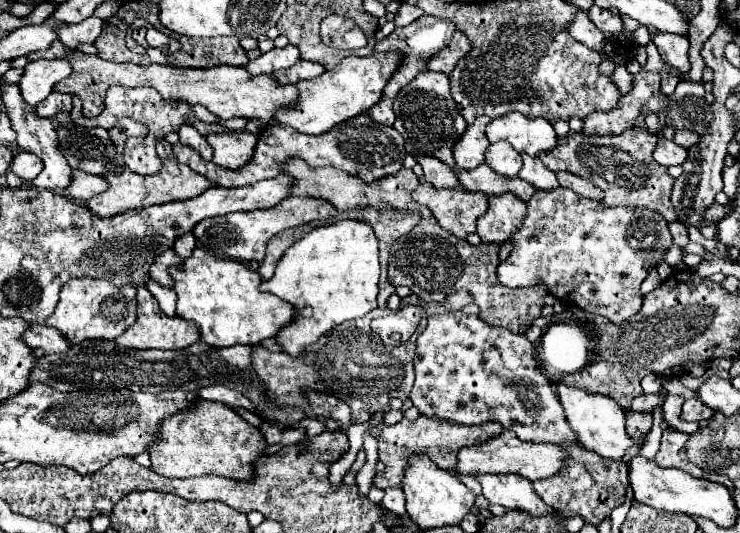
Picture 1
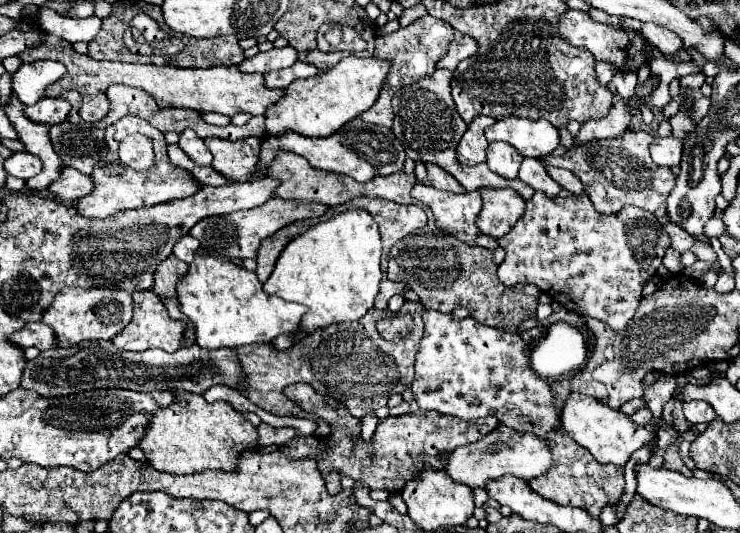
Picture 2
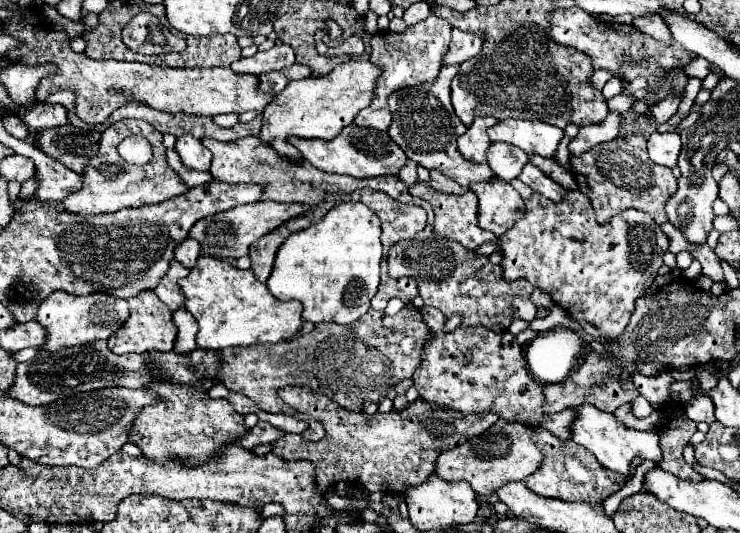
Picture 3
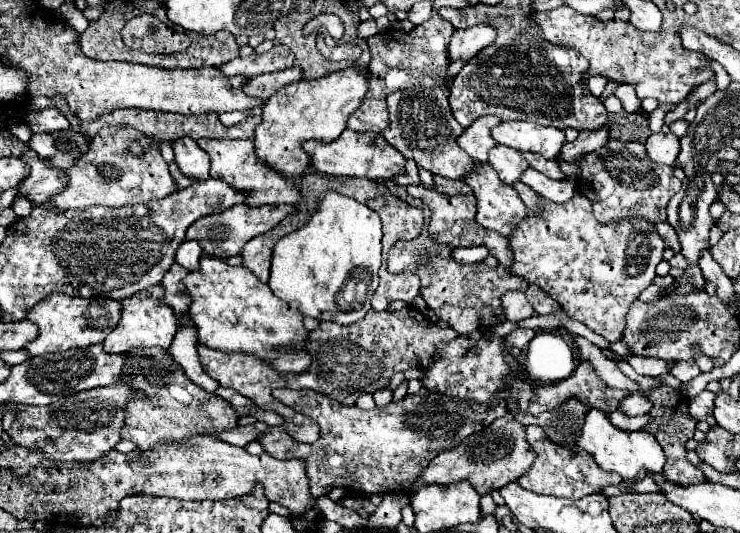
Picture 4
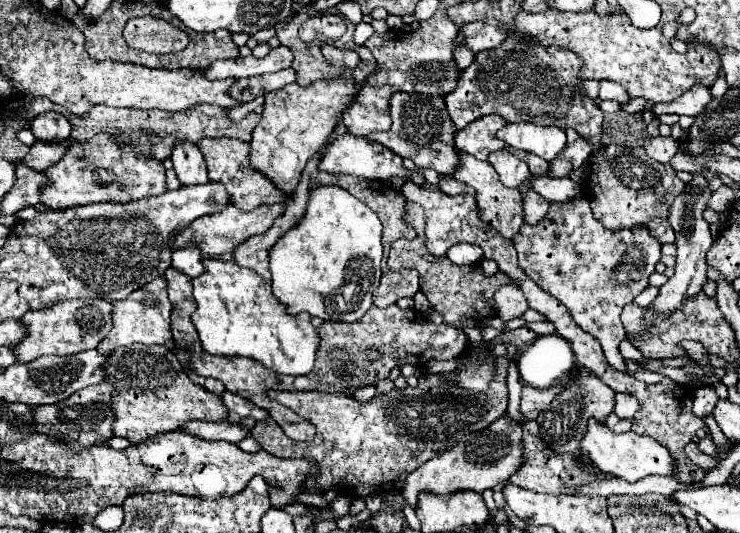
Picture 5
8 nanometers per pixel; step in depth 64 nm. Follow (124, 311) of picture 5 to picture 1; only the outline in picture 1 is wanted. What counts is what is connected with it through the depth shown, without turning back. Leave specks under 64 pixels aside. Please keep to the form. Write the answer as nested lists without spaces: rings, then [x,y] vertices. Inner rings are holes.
[[[140,286],[138,288],[138,294],[136,294],[136,302],[138,302],[138,318],[134,322],[132,328],[128,328],[122,336],[118,336],[114,342],[118,346],[124,346],[124,348],[160,348],[160,350],[180,350],[180,348],[186,348],[188,344],[194,344],[200,340],[200,334],[198,334],[198,328],[196,324],[188,322],[188,320],[180,320],[178,316],[174,318],[168,318],[162,308],[156,304],[156,298],[144,288]]]

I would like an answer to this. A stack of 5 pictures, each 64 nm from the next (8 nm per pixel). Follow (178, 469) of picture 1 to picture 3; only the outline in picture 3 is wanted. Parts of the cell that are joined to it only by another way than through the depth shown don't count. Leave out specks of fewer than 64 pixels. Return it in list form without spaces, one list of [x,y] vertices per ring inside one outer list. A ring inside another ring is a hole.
[[[158,380],[146,388],[156,392],[160,400],[156,404],[140,408],[140,414],[132,422],[128,438],[148,458],[178,458],[184,464],[200,464],[210,460],[220,446],[230,444],[236,436],[240,436],[246,430],[246,426],[242,424],[242,416],[232,408],[228,400],[214,400],[208,396],[208,392],[196,392],[192,384],[184,386],[172,384],[170,380]]]

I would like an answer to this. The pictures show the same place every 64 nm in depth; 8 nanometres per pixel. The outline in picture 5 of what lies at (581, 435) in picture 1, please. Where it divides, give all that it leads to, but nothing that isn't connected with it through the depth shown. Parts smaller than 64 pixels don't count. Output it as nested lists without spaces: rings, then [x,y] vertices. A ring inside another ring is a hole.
[[[590,420],[590,428],[586,436],[580,442],[582,450],[590,456],[590,460],[598,466],[600,472],[612,474],[616,478],[624,478],[626,482],[636,482],[652,474],[660,476],[676,476],[676,460],[664,448],[660,442],[656,442],[650,436],[640,436],[636,432],[624,432],[624,434],[614,434],[604,424],[598,424],[596,420]]]

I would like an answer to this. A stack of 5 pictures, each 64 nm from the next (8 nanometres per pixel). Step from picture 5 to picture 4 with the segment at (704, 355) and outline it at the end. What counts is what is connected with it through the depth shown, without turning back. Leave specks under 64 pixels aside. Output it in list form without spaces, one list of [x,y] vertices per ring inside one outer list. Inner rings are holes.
[[[692,346],[692,351],[694,353],[695,363],[698,365],[701,372],[710,372],[715,367],[713,359],[704,355],[698,346]]]

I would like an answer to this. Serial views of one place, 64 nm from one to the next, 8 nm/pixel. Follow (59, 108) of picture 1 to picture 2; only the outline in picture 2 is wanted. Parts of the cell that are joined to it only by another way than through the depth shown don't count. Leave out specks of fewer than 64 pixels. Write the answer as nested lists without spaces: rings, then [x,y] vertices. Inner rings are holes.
[[[42,98],[34,106],[26,108],[28,120],[32,120],[34,124],[46,124],[46,126],[66,122],[68,112],[70,112],[70,104],[60,98]]]

